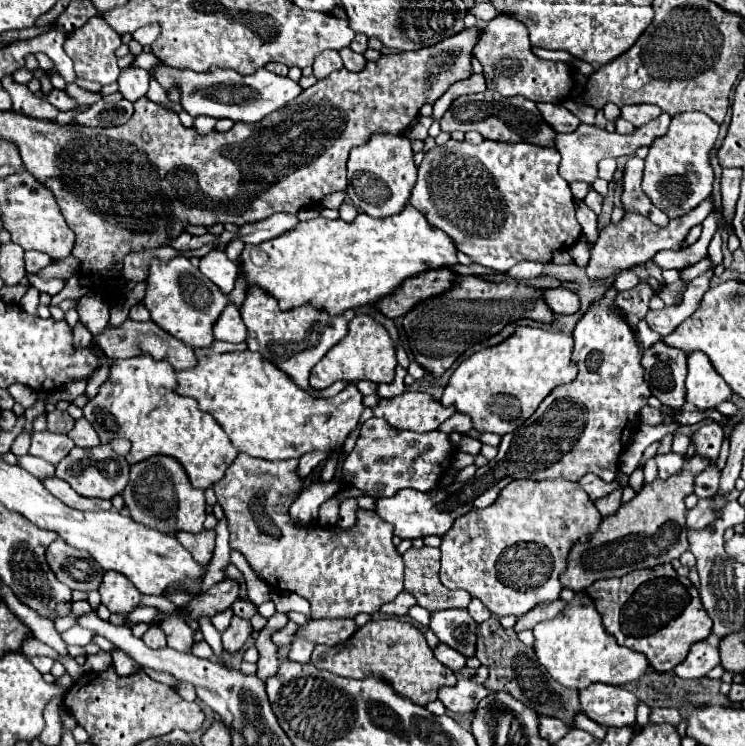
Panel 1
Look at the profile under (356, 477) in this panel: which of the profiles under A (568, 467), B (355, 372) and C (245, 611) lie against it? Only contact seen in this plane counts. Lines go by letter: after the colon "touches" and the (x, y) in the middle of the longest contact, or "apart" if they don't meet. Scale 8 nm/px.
A: touches (407, 488)
B: apart
C: apart

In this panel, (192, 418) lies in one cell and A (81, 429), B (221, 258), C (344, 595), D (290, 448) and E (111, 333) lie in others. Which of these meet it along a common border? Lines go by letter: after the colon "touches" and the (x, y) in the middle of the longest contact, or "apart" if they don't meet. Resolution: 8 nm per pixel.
A: touches (94, 428)
B: apart
C: touches (226, 469)
D: touches (205, 412)
E: touches (150, 356)

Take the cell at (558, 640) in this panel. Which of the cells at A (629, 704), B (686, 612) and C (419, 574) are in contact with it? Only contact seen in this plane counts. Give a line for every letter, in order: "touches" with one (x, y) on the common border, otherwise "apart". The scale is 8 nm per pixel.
A: touches (604, 684)
B: touches (613, 636)
C: apart

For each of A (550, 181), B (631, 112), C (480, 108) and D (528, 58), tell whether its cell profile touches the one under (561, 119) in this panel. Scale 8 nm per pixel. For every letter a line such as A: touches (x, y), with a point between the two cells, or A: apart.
A: apart
B: apart
C: touches (545, 120)
D: touches (550, 102)

